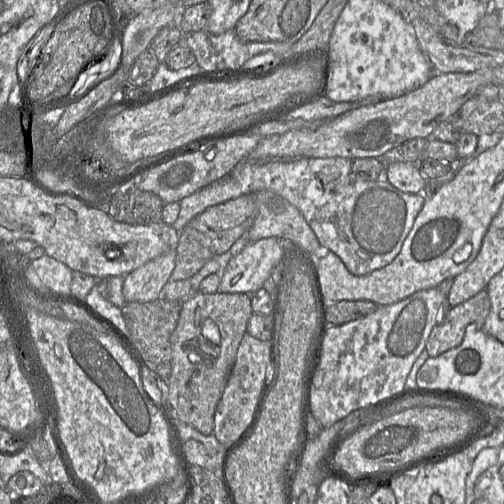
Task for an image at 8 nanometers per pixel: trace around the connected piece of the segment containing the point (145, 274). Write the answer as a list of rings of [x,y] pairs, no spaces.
[[[176,251],[162,254],[125,276],[126,302],[152,302],[161,297],[175,267]]]

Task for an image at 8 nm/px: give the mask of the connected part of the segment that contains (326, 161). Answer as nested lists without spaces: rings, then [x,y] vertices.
[[[343,157],[296,158],[265,162],[241,161],[225,177],[179,200],[179,215],[171,226],[180,232],[193,218],[211,206],[244,195],[256,194],[259,191],[271,191],[299,210],[322,247],[336,254],[352,274],[364,276],[385,267],[399,254],[417,215],[423,208],[425,195],[402,192],[390,184],[385,177],[378,180],[355,180],[355,177],[351,176],[350,179],[350,171],[351,160]]]

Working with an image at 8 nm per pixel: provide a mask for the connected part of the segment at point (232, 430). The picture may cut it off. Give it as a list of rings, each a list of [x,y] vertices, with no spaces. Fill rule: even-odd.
[[[245,333],[235,363],[214,413],[214,436],[226,447],[239,441],[252,426],[261,394],[269,380],[272,342],[264,342]]]

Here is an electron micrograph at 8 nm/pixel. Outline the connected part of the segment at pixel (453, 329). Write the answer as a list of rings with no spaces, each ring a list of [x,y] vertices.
[[[482,290],[461,304],[450,307],[441,323],[431,331],[425,351],[437,357],[459,346],[466,335],[467,327],[475,325],[481,330],[491,310],[491,301],[486,290]]]

